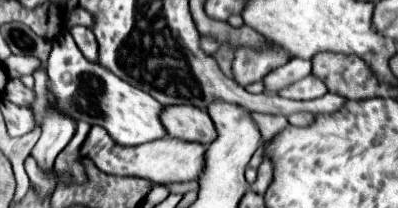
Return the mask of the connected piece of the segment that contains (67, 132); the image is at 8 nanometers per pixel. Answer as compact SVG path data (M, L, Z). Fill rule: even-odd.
M49 110L45 114L45 120L41 122L41 138L37 140L35 148L31 150L31 156L37 160L37 166L49 174L53 172L53 162L57 154L67 146L67 142L75 134L75 124L71 118L57 114L57 110Z

